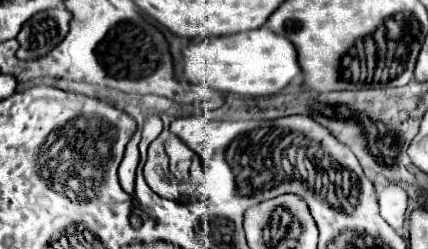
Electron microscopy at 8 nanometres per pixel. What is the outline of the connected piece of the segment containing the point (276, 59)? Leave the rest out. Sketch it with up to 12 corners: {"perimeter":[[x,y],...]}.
{"perimeter":[[260,30],[184,50],[184,78],[224,94],[282,92],[294,44]]}

